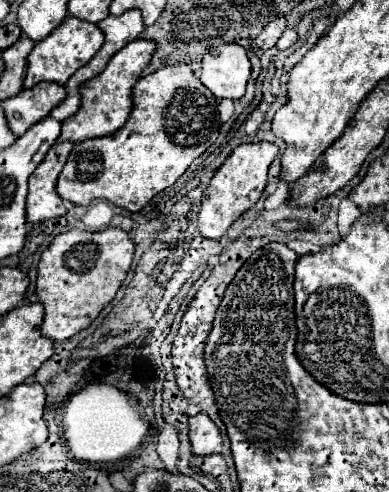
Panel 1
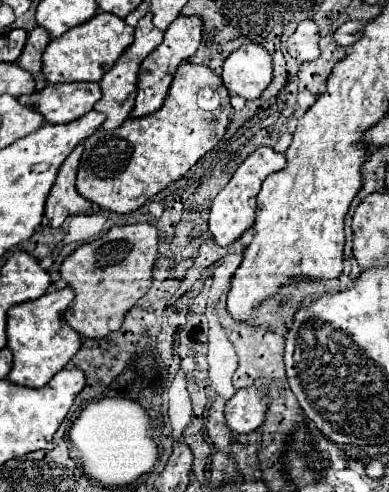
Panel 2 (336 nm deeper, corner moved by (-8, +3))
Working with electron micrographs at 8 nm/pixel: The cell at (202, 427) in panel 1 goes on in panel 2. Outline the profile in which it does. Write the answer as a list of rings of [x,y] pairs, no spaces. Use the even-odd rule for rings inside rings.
[[[238,389],[224,407],[226,427],[234,433],[250,433],[264,421],[268,399],[258,389]]]

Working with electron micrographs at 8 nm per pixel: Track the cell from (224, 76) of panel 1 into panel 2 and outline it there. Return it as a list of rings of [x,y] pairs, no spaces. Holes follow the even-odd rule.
[[[242,45],[222,65],[222,81],[230,95],[256,99],[272,81],[272,59],[260,45]]]

